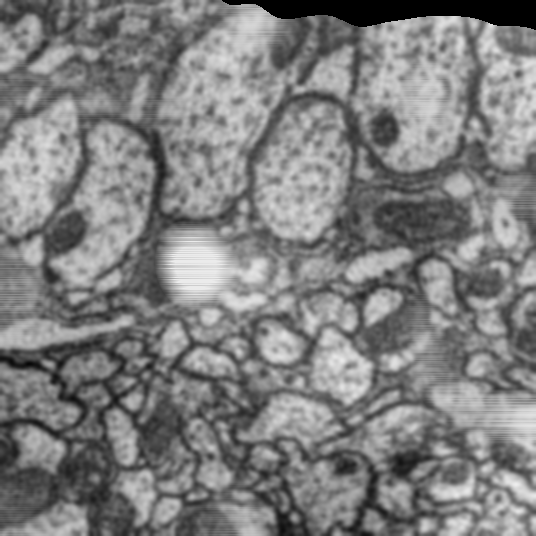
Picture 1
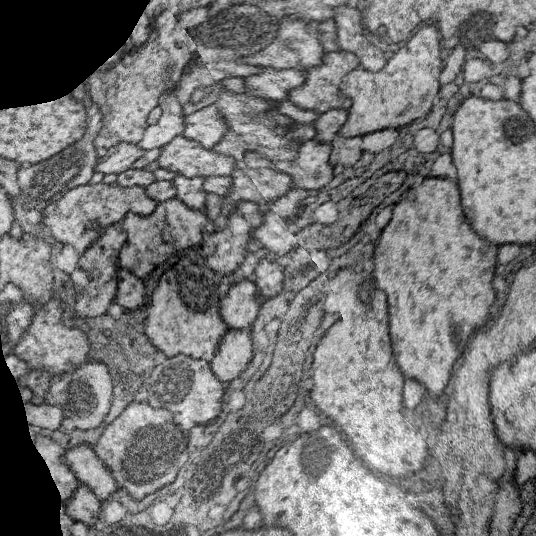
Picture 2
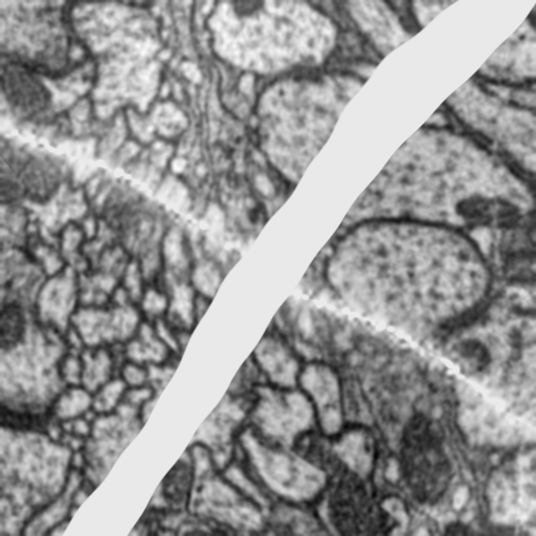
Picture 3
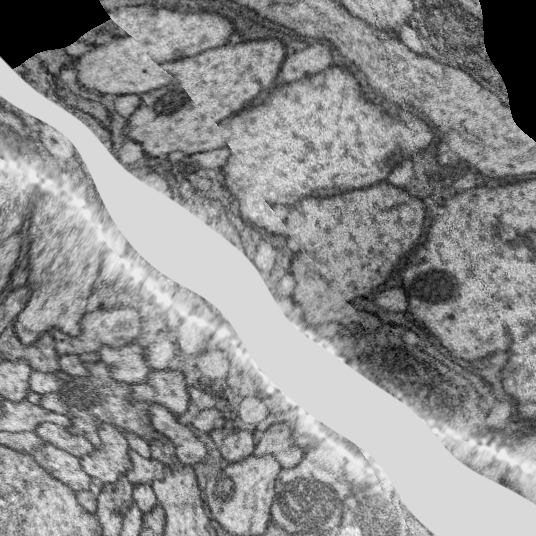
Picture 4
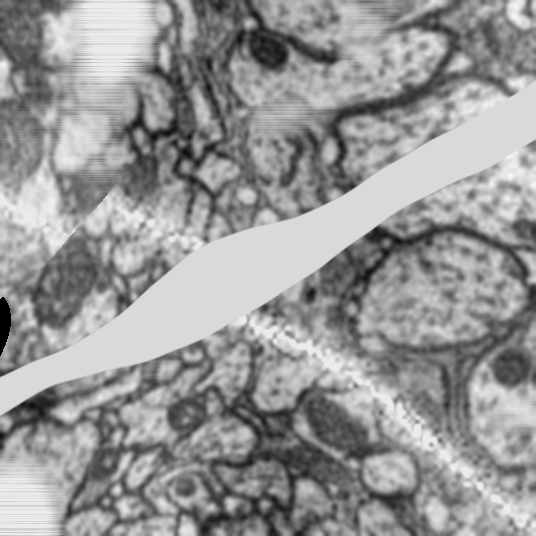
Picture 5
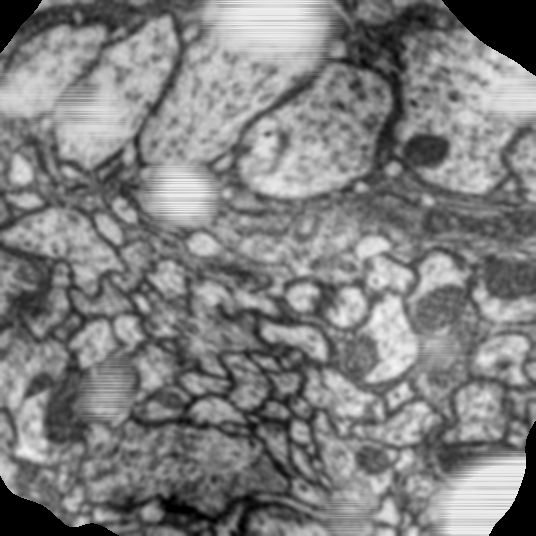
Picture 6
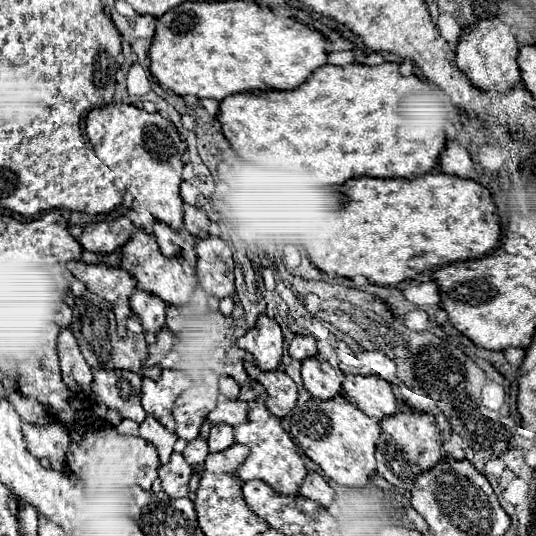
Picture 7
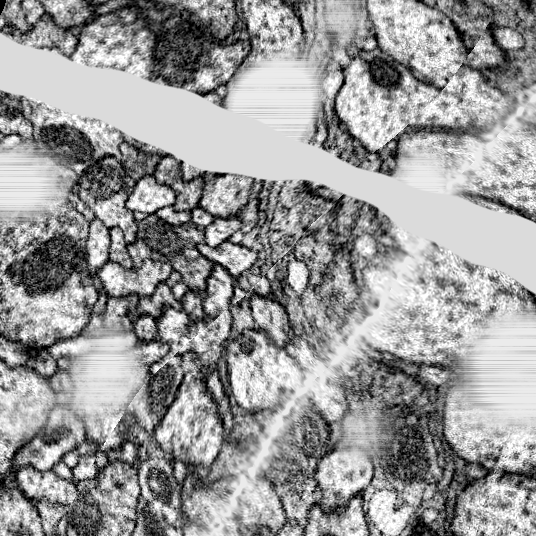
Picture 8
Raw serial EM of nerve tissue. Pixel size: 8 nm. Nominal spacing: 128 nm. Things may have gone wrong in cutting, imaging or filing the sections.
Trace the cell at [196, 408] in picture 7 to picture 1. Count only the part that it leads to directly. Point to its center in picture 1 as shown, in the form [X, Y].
[211, 470]

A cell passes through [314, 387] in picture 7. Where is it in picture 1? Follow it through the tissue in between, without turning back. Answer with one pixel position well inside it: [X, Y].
[276, 345]

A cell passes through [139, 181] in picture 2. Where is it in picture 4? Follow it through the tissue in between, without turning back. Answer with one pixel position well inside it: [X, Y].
[132, 527]

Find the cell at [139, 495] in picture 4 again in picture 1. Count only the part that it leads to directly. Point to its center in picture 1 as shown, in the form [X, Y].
[263, 457]

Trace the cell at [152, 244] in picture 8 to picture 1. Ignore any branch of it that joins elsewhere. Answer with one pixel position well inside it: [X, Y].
[167, 404]

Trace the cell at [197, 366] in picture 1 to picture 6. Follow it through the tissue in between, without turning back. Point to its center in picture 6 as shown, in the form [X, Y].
[309, 340]

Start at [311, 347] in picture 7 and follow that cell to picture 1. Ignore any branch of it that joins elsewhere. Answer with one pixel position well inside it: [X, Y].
[239, 346]

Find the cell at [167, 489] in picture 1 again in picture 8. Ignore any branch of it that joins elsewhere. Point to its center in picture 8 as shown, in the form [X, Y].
[118, 253]

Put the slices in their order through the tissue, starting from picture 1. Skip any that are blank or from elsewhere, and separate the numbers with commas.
1, 5, 8, 3, 4, 6, 2, 7

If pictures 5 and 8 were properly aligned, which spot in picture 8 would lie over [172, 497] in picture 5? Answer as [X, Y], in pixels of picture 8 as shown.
[143, 475]

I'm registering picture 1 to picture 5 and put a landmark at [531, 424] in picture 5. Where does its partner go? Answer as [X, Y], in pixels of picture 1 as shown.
[429, 124]

